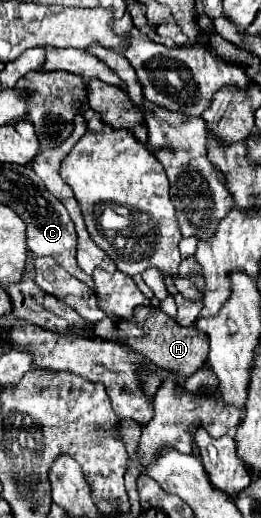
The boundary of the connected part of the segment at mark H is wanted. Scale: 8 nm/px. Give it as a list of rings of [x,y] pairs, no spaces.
[[[138,306],[134,308],[134,314],[130,320],[122,320],[120,326],[114,326],[110,322],[110,318],[96,322],[92,326],[92,332],[88,332],[88,338],[92,340],[122,340],[126,342],[130,348],[134,348],[138,354],[144,354],[154,366],[170,370],[178,376],[192,376],[200,366],[206,364],[208,360],[208,344],[206,344],[206,334],[196,330],[196,328],[180,328],[176,324],[174,318],[170,318],[168,314],[164,314],[160,308],[156,306]]]

